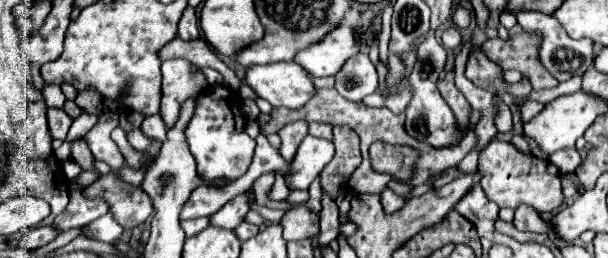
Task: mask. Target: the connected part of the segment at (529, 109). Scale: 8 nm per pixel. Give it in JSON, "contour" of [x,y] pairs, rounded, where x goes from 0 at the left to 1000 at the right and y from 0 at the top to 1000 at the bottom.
{"contour":[[[868,391],[868,399],[862,399],[859,407],[859,422],[855,422],[855,446],[859,446],[859,469],[865,477],[865,469],[872,469],[878,446],[885,446],[888,430],[891,430],[891,399],[882,399],[882,391]]]}

